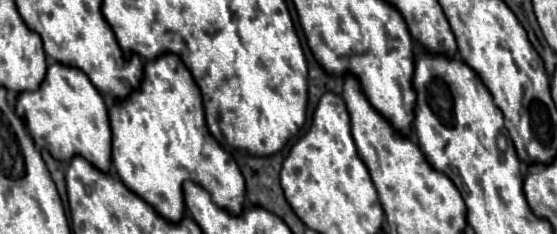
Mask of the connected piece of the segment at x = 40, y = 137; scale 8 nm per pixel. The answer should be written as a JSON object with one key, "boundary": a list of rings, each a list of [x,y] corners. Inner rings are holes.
{"boundary":[[[53,64],[47,70],[47,76],[39,90],[21,92],[17,96],[17,116],[25,120],[29,134],[33,136],[39,148],[49,150],[49,154],[59,162],[69,162],[81,154],[85,160],[93,162],[99,170],[109,170],[111,154],[111,130],[109,130],[109,112],[101,92],[93,82],[77,68],[63,64]]]}

